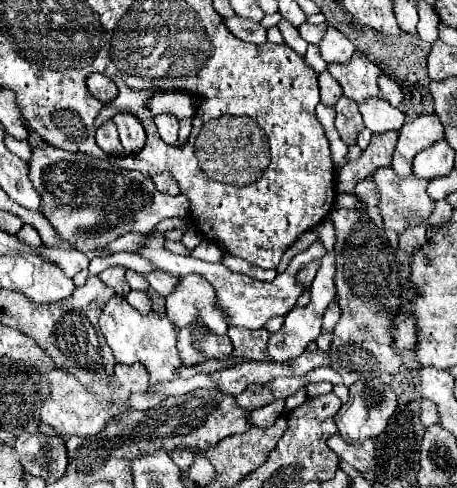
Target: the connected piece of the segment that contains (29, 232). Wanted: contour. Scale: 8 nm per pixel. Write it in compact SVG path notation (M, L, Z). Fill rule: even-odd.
M24 224L24 226L20 228L20 232L18 232L18 238L20 238L20 240L24 240L26 244L32 244L32 246L36 246L36 244L42 244L38 230L36 230L34 226L30 226L30 224Z

